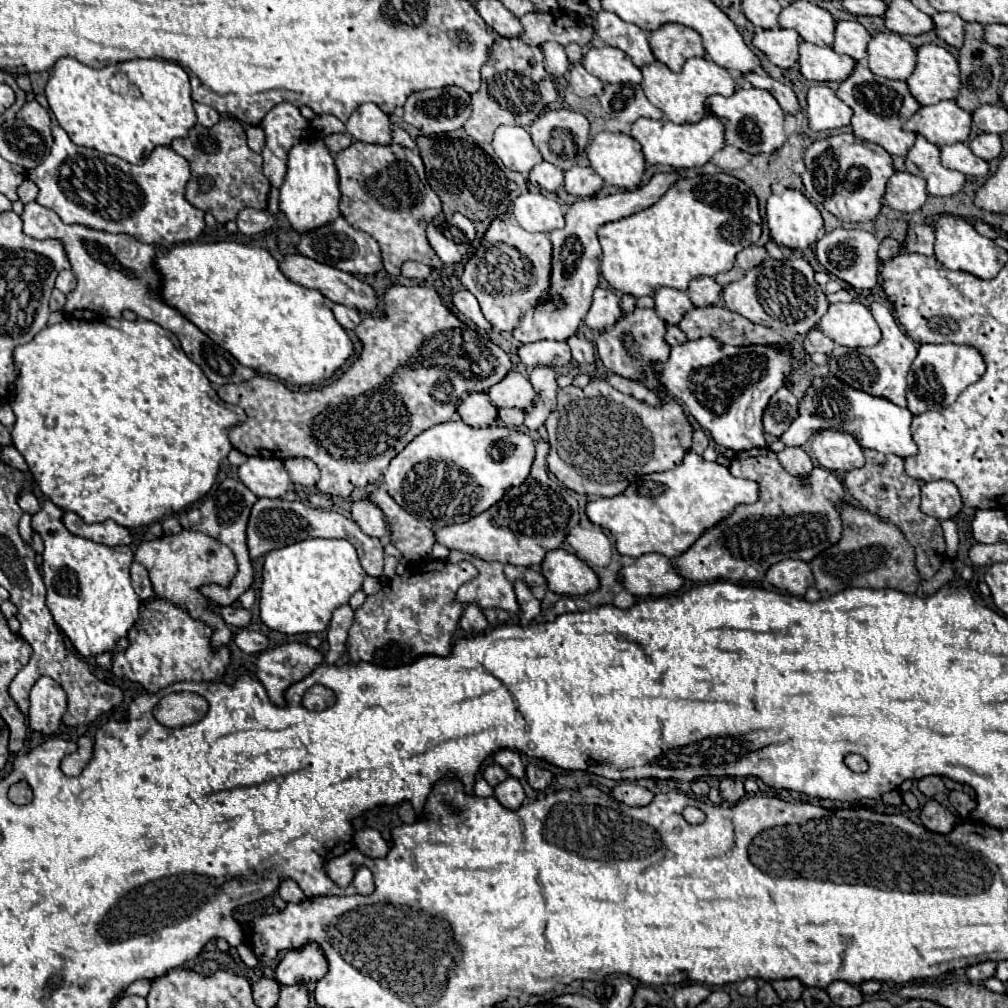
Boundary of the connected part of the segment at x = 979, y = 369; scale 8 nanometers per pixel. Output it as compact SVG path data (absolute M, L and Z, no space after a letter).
M942 343L942 345L920 345L918 357L912 363L908 375L908 409L920 415L930 409L942 409L956 401L956 397L986 373L986 361L976 347Z

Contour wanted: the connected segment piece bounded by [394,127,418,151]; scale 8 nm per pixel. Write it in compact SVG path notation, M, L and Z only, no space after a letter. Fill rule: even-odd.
M402 127L394 129L394 143L398 143L398 145L404 145L404 147L408 147L408 149L418 151L416 141L414 141L414 139L408 135L408 131L406 131L406 129L402 129Z

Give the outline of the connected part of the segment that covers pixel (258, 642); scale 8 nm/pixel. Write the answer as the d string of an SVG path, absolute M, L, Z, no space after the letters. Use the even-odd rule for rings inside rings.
M238 629L238 633L234 635L234 641L244 653L260 653L268 645L268 639L262 633L250 631L250 629Z

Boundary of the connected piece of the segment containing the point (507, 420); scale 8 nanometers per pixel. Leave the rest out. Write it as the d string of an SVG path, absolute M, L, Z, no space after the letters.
M498 409L498 417L506 427L522 427L524 421L524 411L522 409Z

